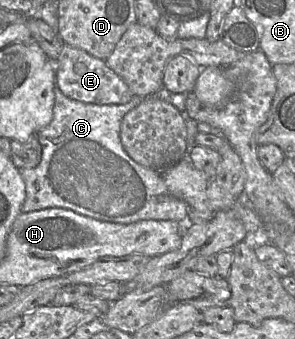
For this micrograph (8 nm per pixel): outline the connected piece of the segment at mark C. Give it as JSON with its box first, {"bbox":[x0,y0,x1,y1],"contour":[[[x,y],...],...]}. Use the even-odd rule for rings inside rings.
{"bbox":[18,79,189,224],"contour":[[[56,79],[54,92],[53,118],[37,133],[42,148],[41,161],[34,168],[18,168],[26,185],[22,213],[45,208],[65,208],[91,218],[119,224],[141,220],[172,220],[188,224],[189,206],[168,191],[162,171],[135,162],[121,143],[120,127],[123,117],[146,97],[134,96],[131,101],[121,105],[83,103],[65,96],[56,85]]]}

